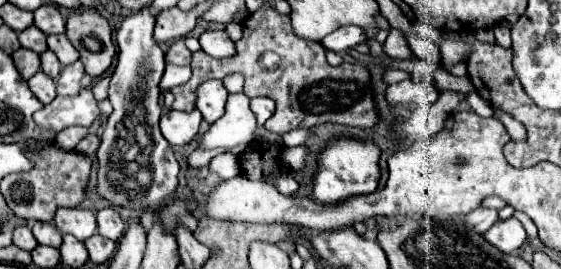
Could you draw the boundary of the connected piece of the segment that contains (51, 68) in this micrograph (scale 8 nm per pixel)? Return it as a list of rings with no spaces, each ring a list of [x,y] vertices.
[[[46,50],[46,52],[40,56],[40,60],[42,60],[42,72],[46,72],[50,78],[58,78],[58,74],[60,74],[60,70],[62,70],[62,64],[58,62],[56,54],[50,52],[50,50]]]

